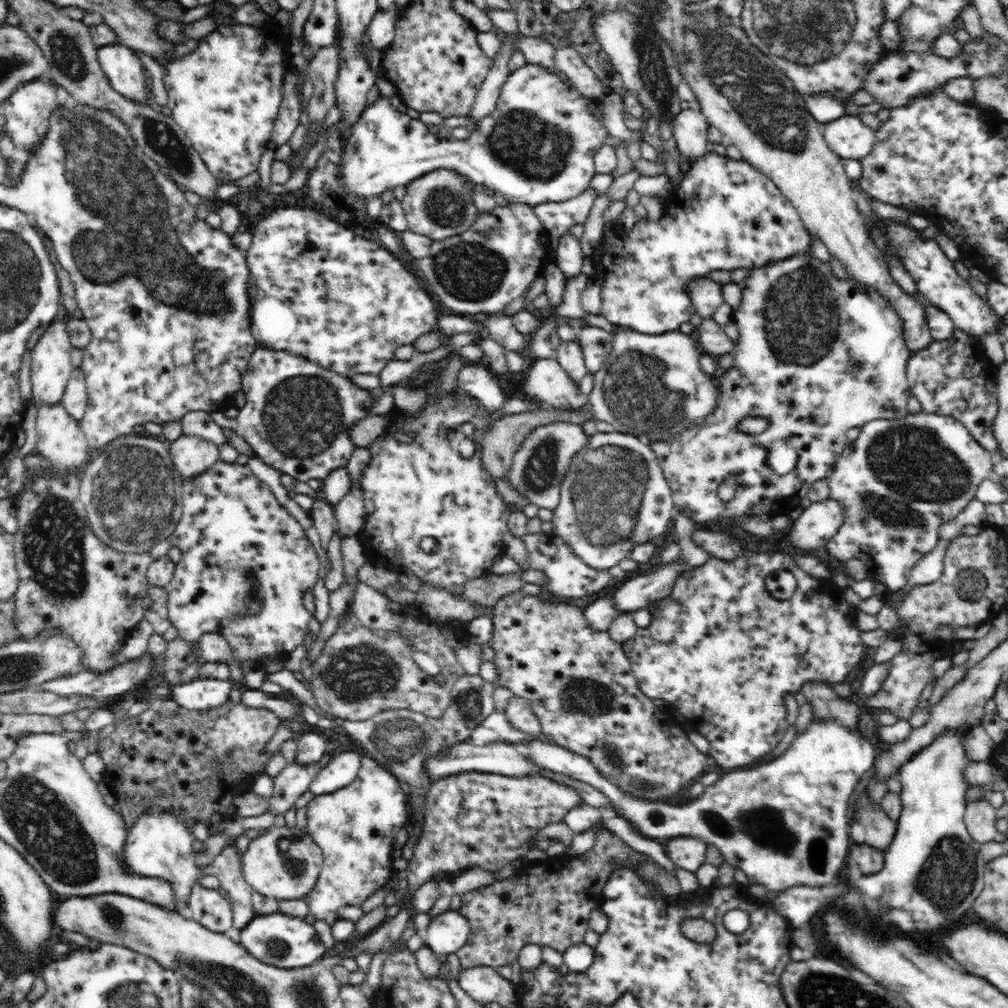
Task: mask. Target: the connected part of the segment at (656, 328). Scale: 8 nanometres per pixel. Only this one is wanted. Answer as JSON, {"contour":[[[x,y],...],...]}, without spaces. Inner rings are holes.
{"contour":[[[706,153],[704,156],[696,158],[690,162],[688,171],[683,174],[680,185],[677,186],[673,193],[666,197],[662,208],[662,216],[657,219],[639,219],[629,232],[621,230],[619,227],[612,232],[612,236],[602,238],[596,246],[596,251],[591,254],[593,262],[594,274],[591,281],[596,282],[601,287],[601,315],[609,320],[612,325],[617,325],[620,328],[627,327],[631,330],[636,330],[641,334],[665,334],[668,331],[678,331],[682,324],[690,322],[690,318],[696,314],[696,307],[686,291],[686,284],[694,278],[708,277],[710,272],[714,270],[736,270],[736,268],[757,269],[764,267],[770,263],[781,261],[785,258],[790,258],[792,255],[804,253],[810,255],[810,238],[809,231],[804,226],[796,207],[786,198],[780,189],[774,184],[774,181],[766,176],[762,171],[753,167],[750,163],[744,160],[732,160],[727,155],[718,155],[718,153]]]}

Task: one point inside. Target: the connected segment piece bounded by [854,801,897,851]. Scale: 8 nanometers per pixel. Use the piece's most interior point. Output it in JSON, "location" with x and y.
{"location":[880,830]}

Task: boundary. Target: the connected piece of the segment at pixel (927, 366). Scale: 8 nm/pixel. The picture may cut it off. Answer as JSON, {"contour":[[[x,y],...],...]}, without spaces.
{"contour":[[[955,330],[951,338],[933,341],[928,348],[913,352],[906,366],[906,376],[911,395],[922,405],[922,412],[955,418],[986,450],[999,451],[992,430],[998,412],[996,378],[999,368],[984,354],[978,340]]]}

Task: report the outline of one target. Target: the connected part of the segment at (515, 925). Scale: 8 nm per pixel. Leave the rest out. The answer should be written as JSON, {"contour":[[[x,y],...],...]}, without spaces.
{"contour":[[[599,830],[596,845],[578,857],[568,854],[547,859],[540,866],[519,870],[514,876],[502,881],[494,881],[488,886],[461,895],[460,914],[469,920],[470,934],[464,946],[457,952],[461,969],[473,966],[490,966],[493,969],[511,964],[518,959],[521,948],[528,943],[544,945],[564,954],[571,946],[584,943],[584,934],[588,928],[589,913],[601,906],[601,898],[605,882],[616,869],[630,869],[648,885],[654,897],[661,897],[663,891],[640,873],[639,864],[652,859],[646,854],[636,852],[628,847],[620,838],[608,830]]]}

